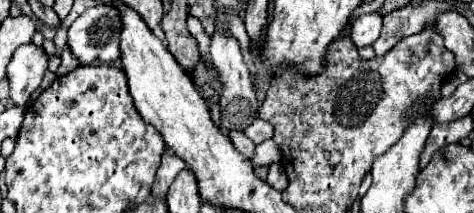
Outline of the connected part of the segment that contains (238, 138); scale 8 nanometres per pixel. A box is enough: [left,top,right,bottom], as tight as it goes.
[228,131,254,159]

